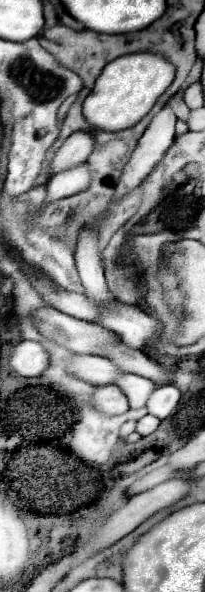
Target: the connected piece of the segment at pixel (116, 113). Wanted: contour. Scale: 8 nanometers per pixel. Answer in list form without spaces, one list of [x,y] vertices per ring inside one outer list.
[[[150,52],[126,54],[112,60],[110,64],[104,66],[92,92],[82,102],[84,120],[92,128],[106,130],[106,132],[120,132],[124,128],[134,126],[150,112],[158,96],[172,84],[174,72],[176,68],[168,60]]]

